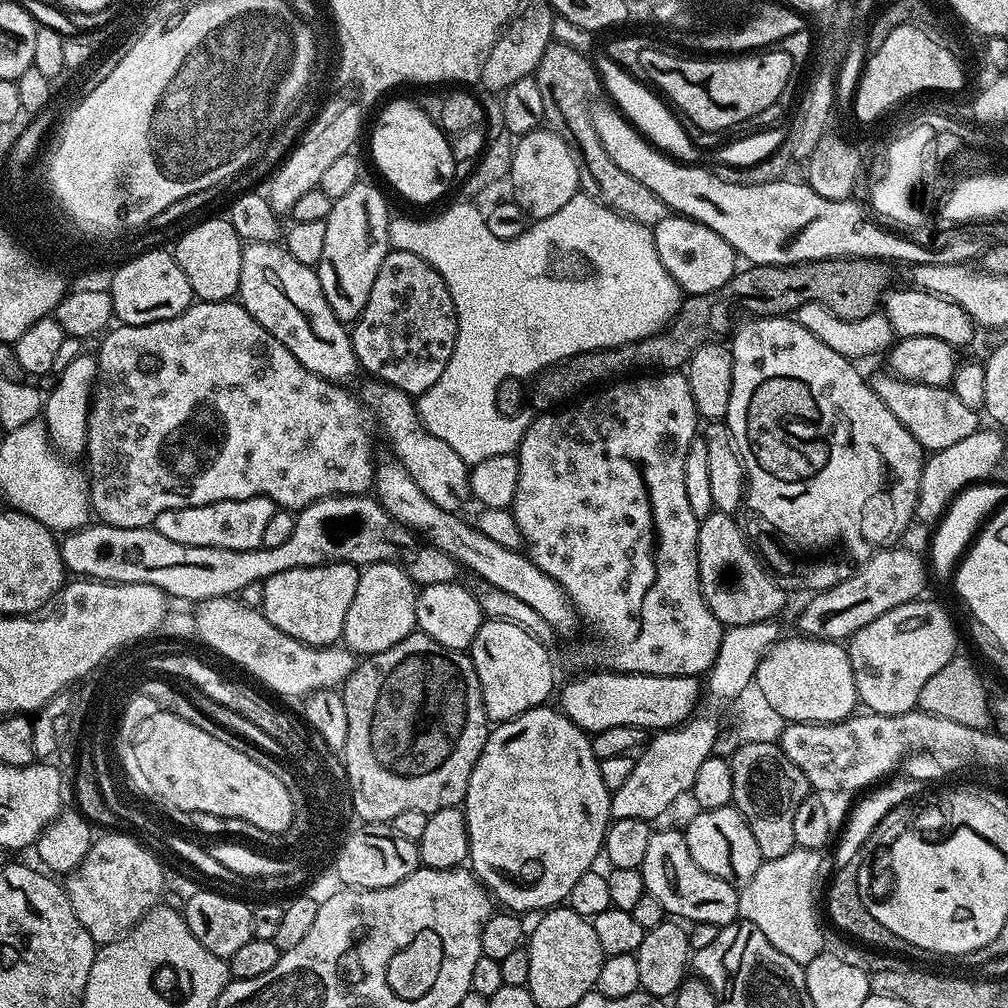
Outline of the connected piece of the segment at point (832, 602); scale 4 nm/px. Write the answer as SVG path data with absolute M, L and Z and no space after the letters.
M889 546L871 553L872 556L853 576L845 575L839 584L825 592L817 592L800 612L799 631L813 640L847 641L862 626L870 626L874 618L925 595L924 583L930 580L925 557L901 546Z

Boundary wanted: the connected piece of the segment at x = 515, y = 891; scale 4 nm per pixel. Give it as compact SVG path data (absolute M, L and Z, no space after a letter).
M541 706L531 708L518 714L512 720L501 720L489 731L486 746L482 746L482 754L470 774L470 782L466 786L466 794L462 805L468 831L468 859L470 871L488 890L488 895L501 909L525 914L555 908L567 901L570 890L574 890L574 882L582 878L582 874L593 871L592 864L601 855L604 846L604 835L608 833L608 826L612 820L612 792L602 782L600 761L596 759L592 749L589 733L583 732L570 717L565 716L556 706Z

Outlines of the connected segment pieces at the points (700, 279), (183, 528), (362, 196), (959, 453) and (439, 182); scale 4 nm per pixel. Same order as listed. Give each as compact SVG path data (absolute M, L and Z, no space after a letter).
M669 214L662 218L662 222L652 228L652 237L662 266L670 278L678 282L681 293L688 296L719 293L720 288L726 286L726 282L730 282L730 278L738 271L738 257L730 242L726 242L722 234L714 234L710 226L691 220L688 216Z
M255 496L254 498L242 498L241 500L223 500L206 506L190 506L189 508L171 508L162 514L158 514L155 528L158 534L170 538L173 542L182 542L182 546L214 546L226 550L254 550L260 547L262 533L266 531L266 522L274 518L278 511L278 505L268 496Z
M367 180L350 186L341 198L333 201L326 218L325 249L316 271L331 310L345 324L353 323L365 309L378 269L391 249L389 222L383 194Z
M987 426L981 427L970 434L970 438L962 438L962 442L957 442L955 446L946 446L946 450L938 450L925 459L916 503L917 521L921 520L929 526L935 525L961 491L991 477L988 475L999 466L1000 459L1004 456L1004 440L999 436L1001 433L996 432L991 432Z
M392 100L372 128L372 160L384 180L412 204L432 204L452 184L458 161L452 157L444 131L424 113L419 103Z

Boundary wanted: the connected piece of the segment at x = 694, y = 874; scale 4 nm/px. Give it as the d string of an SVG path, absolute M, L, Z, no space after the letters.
M653 831L650 838L646 858L639 867L644 876L644 891L662 902L669 917L692 924L717 924L720 929L736 923L740 914L737 885L722 878L714 878L714 874L706 874L706 870L702 870L702 866L690 858L690 846L686 846L683 831L668 831L672 832Z

